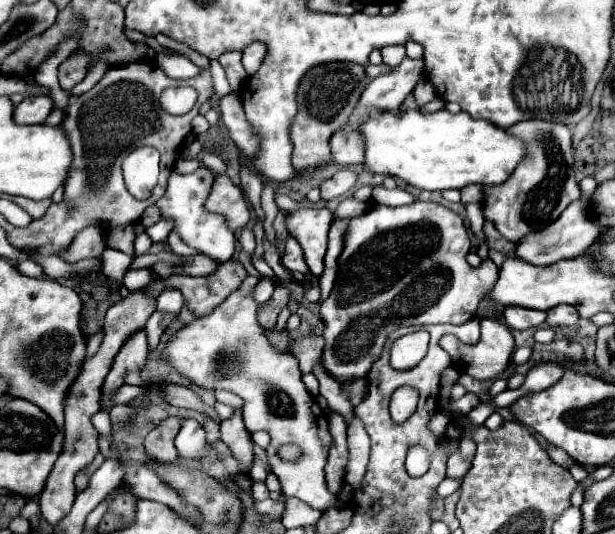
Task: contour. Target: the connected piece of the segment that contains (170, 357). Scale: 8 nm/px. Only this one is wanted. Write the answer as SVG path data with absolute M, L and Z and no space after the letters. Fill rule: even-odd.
M247 276L243 284L211 314L195 318L191 324L179 328L161 350L161 358L189 378L193 384L215 391L226 390L245 400L243 420L253 430L267 430L271 444L267 448L269 464L277 474L283 494L295 496L305 504L327 510L337 502L337 496L327 490L325 464L331 448L331 432L327 424L327 412L323 412L301 382L301 370L297 358L291 352L279 352L265 336L265 328L257 320L259 304L253 300L257 276ZM283 444L301 446L303 454L295 462L285 462L277 456L277 448Z

